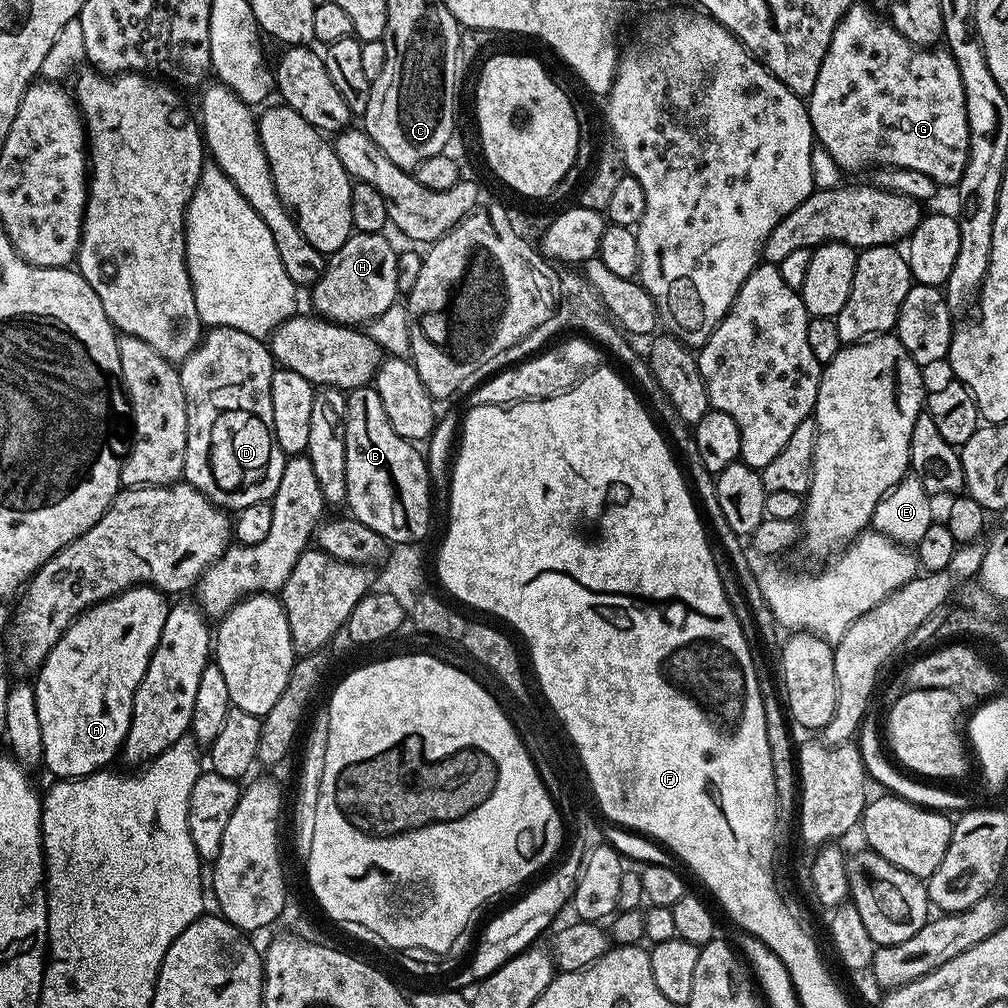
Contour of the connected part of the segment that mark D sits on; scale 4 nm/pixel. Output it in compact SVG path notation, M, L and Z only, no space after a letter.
M209 327L200 345L179 365L182 390L186 394L186 418L190 421L183 479L225 510L271 501L284 473L286 457L274 434L274 410L270 402L274 361L269 345L260 339L259 335L251 336L242 330Z

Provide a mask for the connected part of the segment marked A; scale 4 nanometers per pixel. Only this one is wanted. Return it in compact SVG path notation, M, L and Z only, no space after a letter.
M141 586L104 600L87 608L58 638L50 654L35 673L34 687L38 722L42 725L43 767L53 772L53 777L76 780L109 767L112 759L124 747L124 739L130 730L132 703L138 682L146 674L148 659L158 646L162 626L166 626L166 614L170 607L165 593L157 588Z

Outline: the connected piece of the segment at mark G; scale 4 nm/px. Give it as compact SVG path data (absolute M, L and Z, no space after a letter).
M854 2L846 10L846 14L838 22L838 26L834 30L834 36L830 38L830 46L826 50L826 58L822 58L822 70L818 70L818 82L814 82L814 90L812 95L807 97L806 103L808 106L808 117L812 123L812 134L815 143L825 147L830 158L834 158L834 162L845 173L856 172L859 168L868 168L867 170L875 169L877 166L883 166L885 168L905 168L906 170L922 170L922 174L930 174L930 178L934 178L934 182L937 186L955 186L960 183L962 178L962 170L966 170L966 162L968 161L968 123L966 122L966 94L962 94L962 78L958 78L958 66L954 66L954 58L948 52L947 47L933 46L930 48L920 48L916 44L911 44L906 38L902 38L902 34L898 34L898 30L889 22L883 15L880 16L876 12L871 12L866 5L860 4L860 2Z

